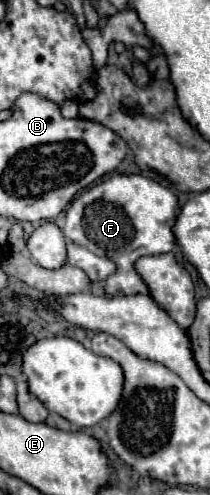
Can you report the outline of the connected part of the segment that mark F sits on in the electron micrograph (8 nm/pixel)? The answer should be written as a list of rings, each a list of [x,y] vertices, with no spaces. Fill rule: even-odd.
[[[113,174],[93,188],[77,196],[65,214],[65,236],[79,246],[105,256],[117,264],[113,276],[107,278],[105,292],[115,294],[147,294],[147,286],[139,280],[133,264],[141,256],[155,256],[175,250],[173,224],[177,218],[177,196],[159,182],[141,174]]]

